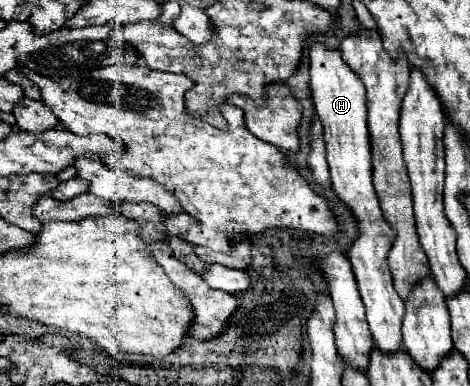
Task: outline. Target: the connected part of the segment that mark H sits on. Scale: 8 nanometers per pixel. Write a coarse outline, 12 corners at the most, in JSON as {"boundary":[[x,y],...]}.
{"boundary":[[310,50],[310,88],[380,352],[402,348],[394,228],[372,184],[366,92],[340,52]]}

